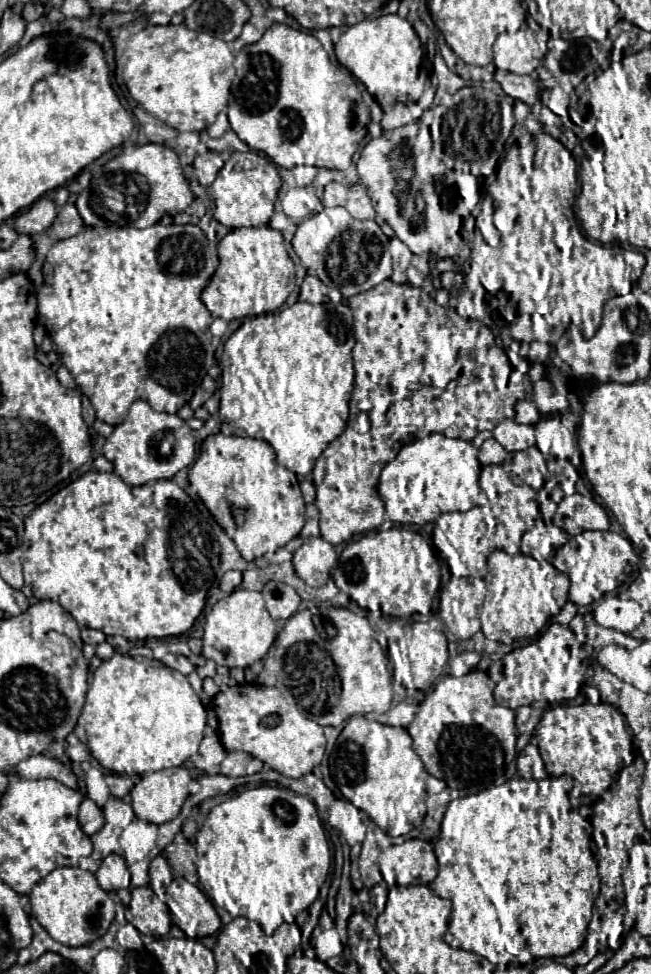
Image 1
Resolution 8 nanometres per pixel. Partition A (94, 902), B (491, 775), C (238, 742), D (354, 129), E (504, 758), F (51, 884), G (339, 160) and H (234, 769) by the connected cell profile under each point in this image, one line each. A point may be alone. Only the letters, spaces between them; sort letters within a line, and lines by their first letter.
A F
B E
C
D G
H

